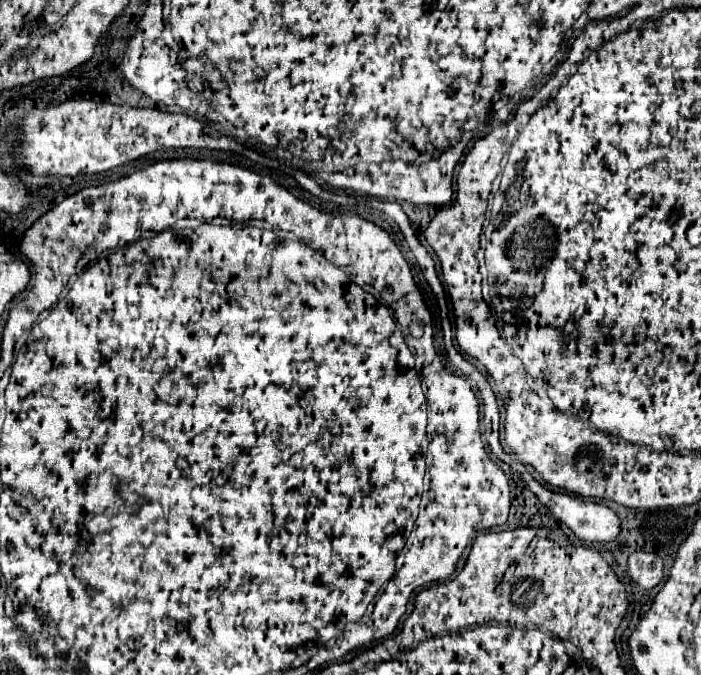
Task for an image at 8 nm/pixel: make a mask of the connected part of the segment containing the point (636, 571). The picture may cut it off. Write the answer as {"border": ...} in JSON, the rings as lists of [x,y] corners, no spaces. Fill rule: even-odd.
{"border":[[[636,552],[628,560],[628,572],[642,588],[654,588],[664,580],[664,562],[656,554]]]}

